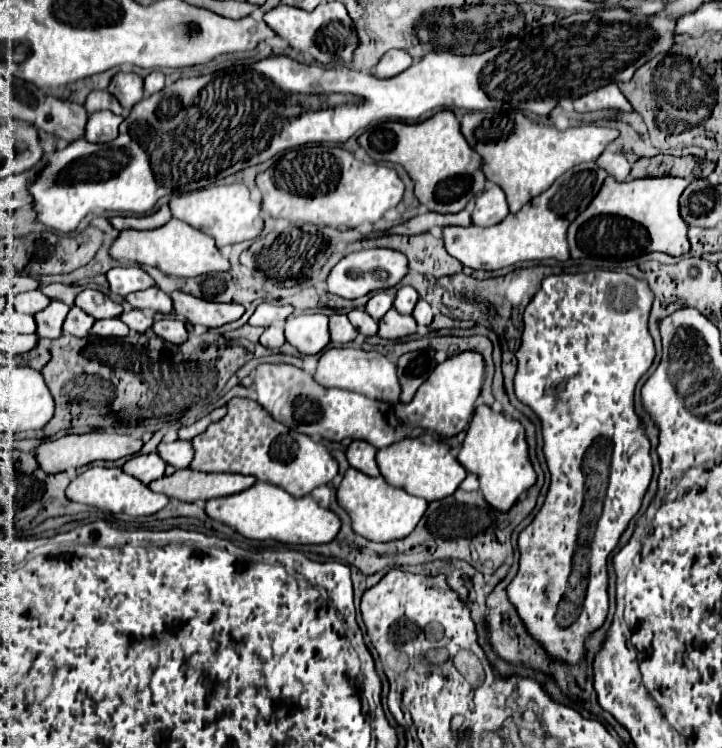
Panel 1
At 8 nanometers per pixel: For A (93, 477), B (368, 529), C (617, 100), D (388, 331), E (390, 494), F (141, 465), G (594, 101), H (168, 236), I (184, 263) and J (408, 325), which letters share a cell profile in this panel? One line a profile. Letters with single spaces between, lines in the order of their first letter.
A
B E
C G
D J
F
H I

